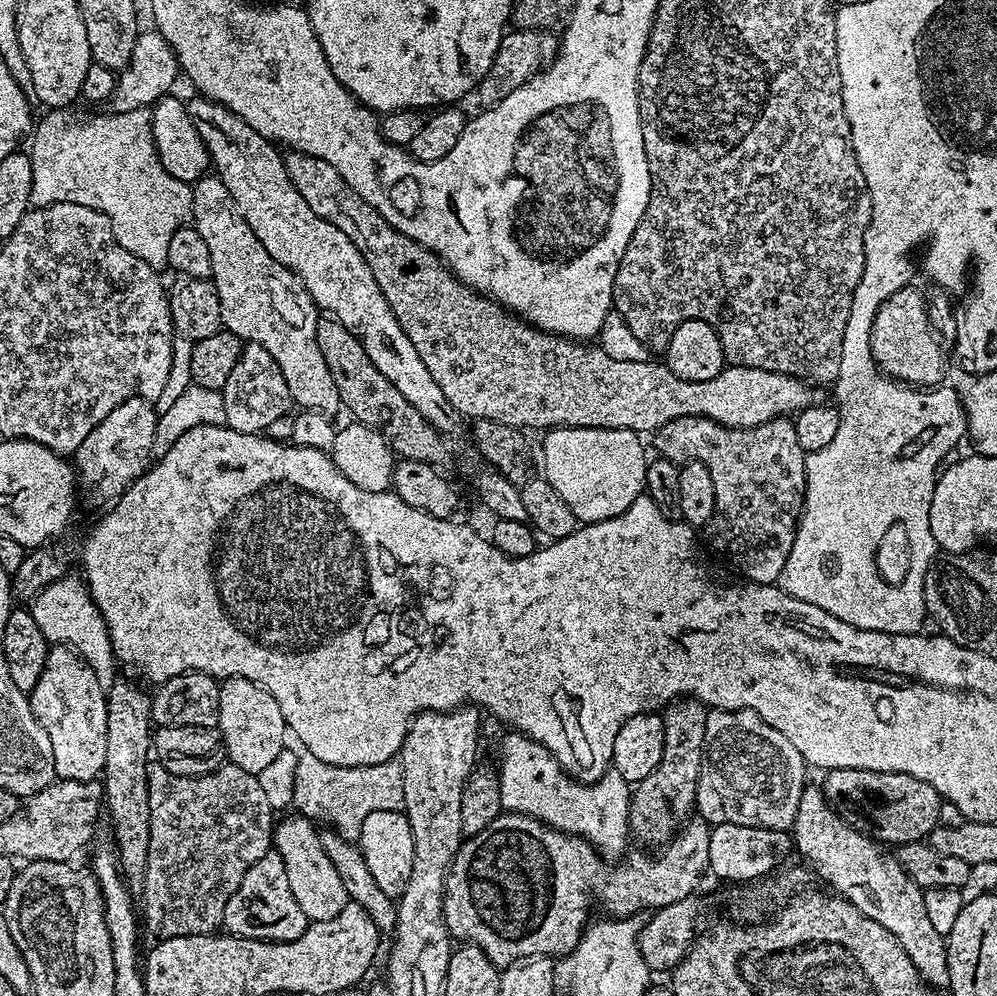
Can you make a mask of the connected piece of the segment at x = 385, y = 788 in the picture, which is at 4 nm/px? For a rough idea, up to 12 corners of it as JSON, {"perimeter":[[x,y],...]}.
{"perimeter":[[301,751],[297,813],[359,841],[375,811],[404,807],[402,766],[339,768]]}

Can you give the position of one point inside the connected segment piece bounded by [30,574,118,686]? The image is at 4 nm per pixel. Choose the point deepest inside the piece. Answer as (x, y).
(66, 613)

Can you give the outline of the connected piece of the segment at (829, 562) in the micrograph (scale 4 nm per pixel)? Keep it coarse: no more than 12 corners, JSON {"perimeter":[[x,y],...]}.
{"perimeter":[[852,295],[830,446],[778,587],[920,632],[930,502],[968,419],[877,368]]}

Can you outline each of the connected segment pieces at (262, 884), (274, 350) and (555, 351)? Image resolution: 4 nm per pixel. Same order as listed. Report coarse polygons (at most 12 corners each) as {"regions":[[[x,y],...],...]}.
{"regions":[[[273,850],[226,902],[230,936],[285,944],[309,918]],[[215,174],[191,185],[222,325],[278,362],[293,405],[341,411],[318,309]],[[330,162],[290,182],[354,242],[454,410],[511,428],[753,428],[805,381],[686,382],[472,291]]]}

